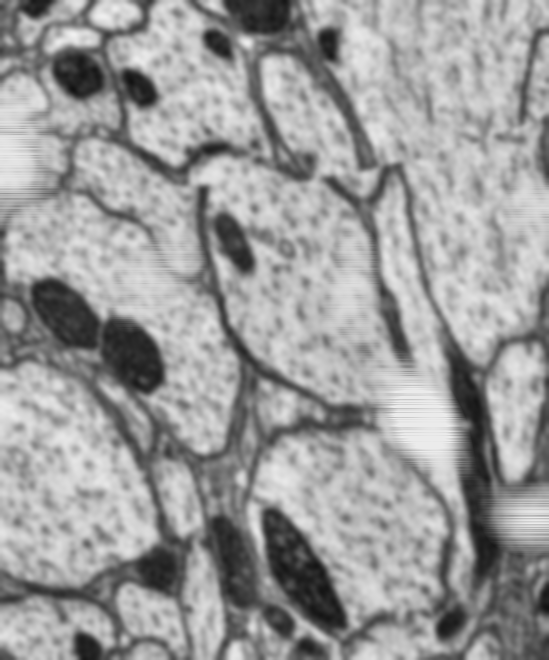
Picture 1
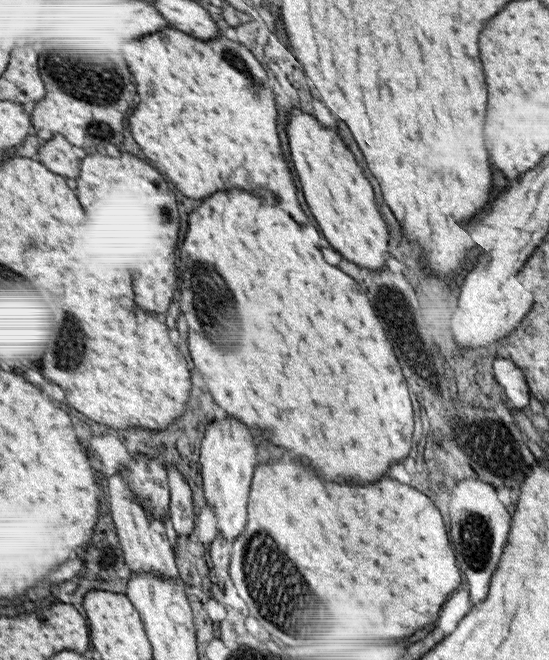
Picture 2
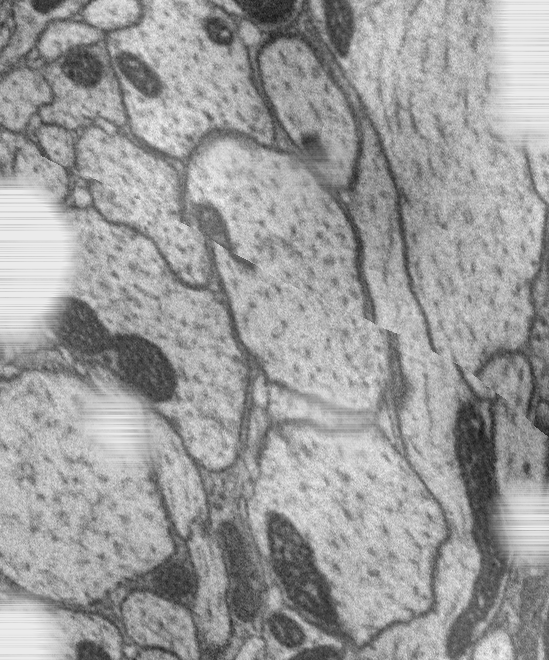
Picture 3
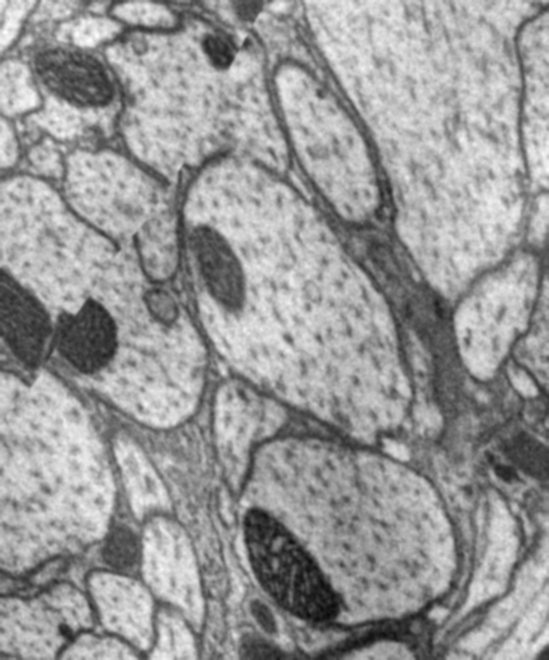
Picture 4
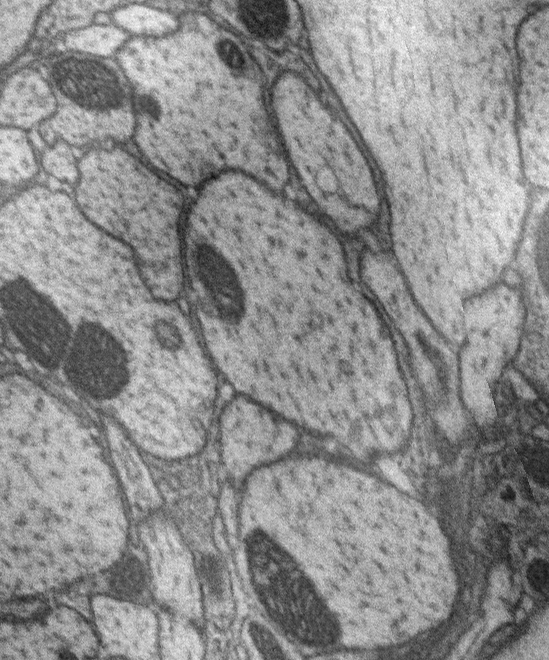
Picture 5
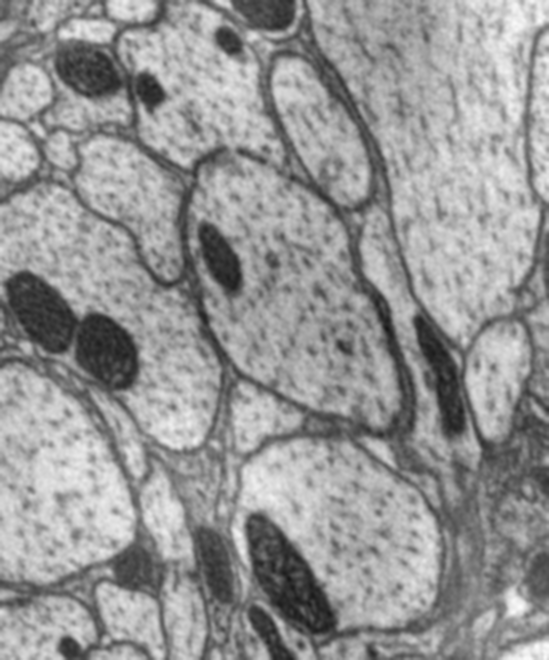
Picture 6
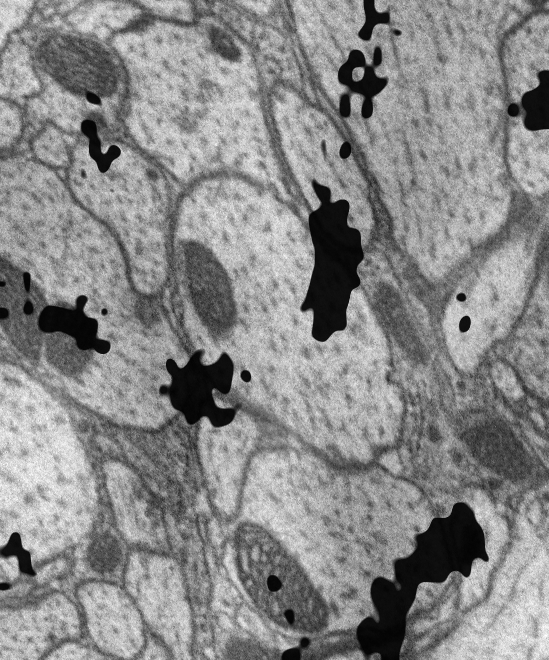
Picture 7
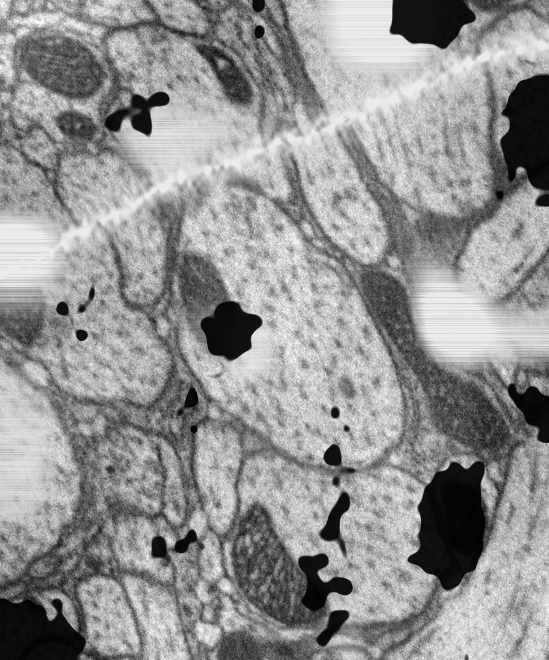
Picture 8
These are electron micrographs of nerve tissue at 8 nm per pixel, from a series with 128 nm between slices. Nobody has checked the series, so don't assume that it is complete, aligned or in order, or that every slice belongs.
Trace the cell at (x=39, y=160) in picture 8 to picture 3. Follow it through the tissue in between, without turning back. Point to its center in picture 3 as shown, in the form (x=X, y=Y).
(x=59, y=144)

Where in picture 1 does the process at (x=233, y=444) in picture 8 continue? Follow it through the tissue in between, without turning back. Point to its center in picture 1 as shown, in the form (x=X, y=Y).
(x=280, y=407)

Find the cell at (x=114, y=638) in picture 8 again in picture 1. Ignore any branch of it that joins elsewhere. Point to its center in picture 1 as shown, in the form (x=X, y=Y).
(x=150, y=615)

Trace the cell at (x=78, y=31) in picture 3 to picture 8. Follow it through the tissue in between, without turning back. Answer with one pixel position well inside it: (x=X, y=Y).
(x=115, y=9)

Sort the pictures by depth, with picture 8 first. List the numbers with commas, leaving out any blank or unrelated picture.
8, 2, 7, 4, 5, 6, 1, 3

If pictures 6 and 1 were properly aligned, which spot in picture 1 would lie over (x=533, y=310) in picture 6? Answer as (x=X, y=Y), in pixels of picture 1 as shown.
(x=545, y=308)

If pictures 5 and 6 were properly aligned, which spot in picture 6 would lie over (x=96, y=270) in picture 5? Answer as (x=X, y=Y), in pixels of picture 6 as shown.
(x=92, y=256)

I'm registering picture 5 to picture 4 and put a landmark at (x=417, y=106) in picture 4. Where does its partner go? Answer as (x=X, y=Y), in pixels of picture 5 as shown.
(x=414, y=130)

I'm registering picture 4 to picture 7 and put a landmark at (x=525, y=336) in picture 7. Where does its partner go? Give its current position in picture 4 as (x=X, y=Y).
(x=532, y=326)

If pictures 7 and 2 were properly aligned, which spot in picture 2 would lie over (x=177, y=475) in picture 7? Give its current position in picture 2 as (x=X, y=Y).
(x=188, y=485)

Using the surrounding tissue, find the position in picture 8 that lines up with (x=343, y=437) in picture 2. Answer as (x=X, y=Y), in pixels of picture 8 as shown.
(x=339, y=424)

